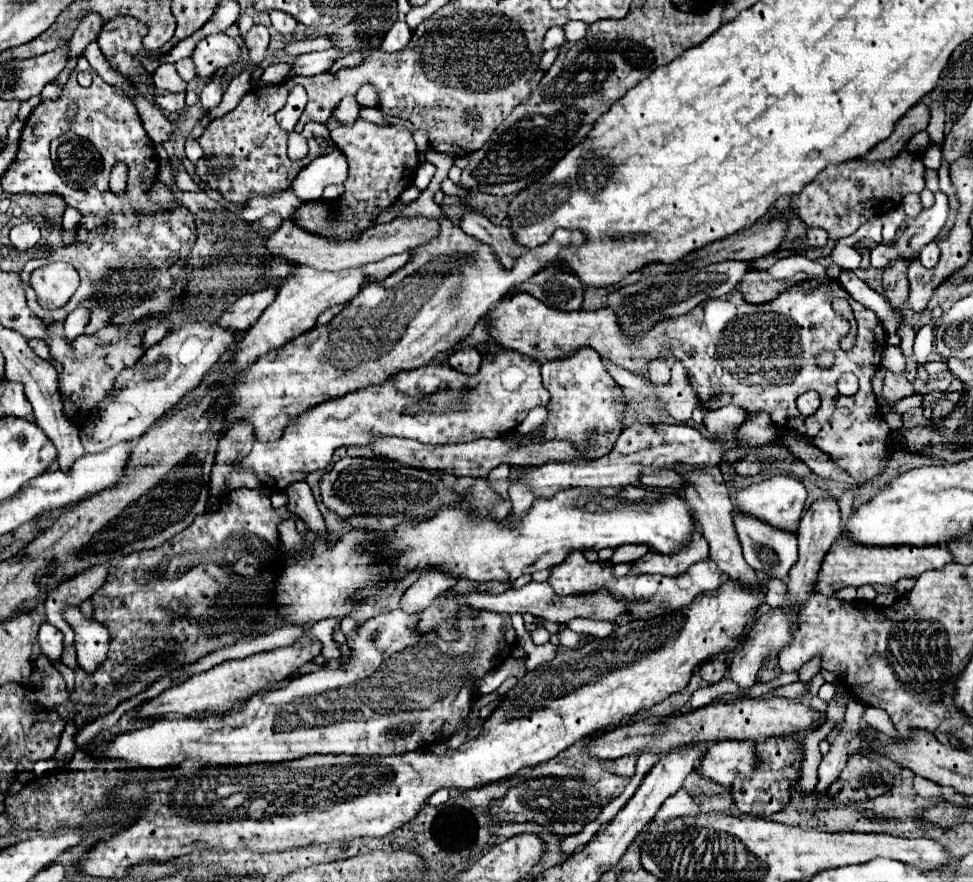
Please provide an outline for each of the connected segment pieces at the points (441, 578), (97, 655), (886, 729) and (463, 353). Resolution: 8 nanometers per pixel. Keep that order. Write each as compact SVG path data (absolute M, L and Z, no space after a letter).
M437 567L425 569L419 579L405 591L403 599L401 599L401 609L407 613L415 613L415 611L423 611L431 605L431 601L443 593L449 591L451 587L457 585L457 577L453 577L451 573L445 573Z
M79 607L65 611L65 621L75 631L77 663L83 669L95 669L101 663L109 649L109 633L101 623L95 623L91 617L83 617Z
M867 706L862 720L863 723L871 726L887 739L889 738L891 741L897 741L897 739L901 739L898 731L891 723L889 715L882 709Z
M463 347L459 351L451 351L449 365L463 371L463 373L475 373L481 363L481 353L477 353L475 347Z

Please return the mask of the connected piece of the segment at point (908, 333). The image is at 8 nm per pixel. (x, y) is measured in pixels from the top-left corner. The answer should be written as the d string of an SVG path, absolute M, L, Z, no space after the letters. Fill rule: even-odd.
M903 321L901 323L901 327L899 327L899 331L897 331L897 335L901 337L901 350L904 355L913 355L913 344L915 339L915 331L913 329L909 329L907 327L907 323Z

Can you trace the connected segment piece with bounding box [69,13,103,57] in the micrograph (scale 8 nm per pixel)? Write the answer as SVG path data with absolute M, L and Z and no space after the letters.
M87 13L81 17L71 41L69 41L69 57L79 57L89 41L97 39L97 33L103 25L103 19L99 13Z

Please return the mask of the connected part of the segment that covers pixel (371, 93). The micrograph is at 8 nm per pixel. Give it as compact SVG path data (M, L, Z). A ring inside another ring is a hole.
M361 85L355 97L365 107L377 107L377 89L373 89L373 85Z

